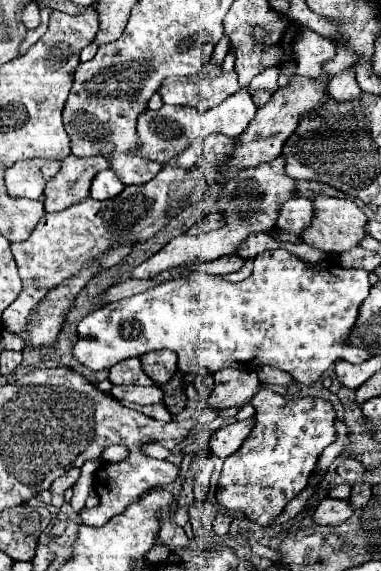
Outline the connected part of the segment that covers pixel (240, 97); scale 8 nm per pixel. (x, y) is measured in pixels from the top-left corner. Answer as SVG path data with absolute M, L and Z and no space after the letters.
M239 88L225 102L203 112L201 116L207 118L211 132L219 132L225 136L239 136L241 130L247 128L247 124L253 120L255 110L257 108L255 108L253 98L249 96L247 88Z

